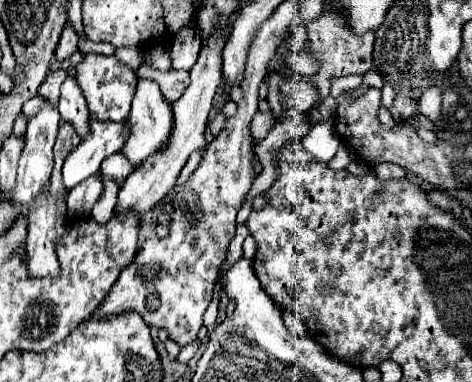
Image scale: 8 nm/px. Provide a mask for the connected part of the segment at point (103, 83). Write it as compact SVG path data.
M84 54L82 62L76 66L76 82L88 102L90 116L96 120L124 120L124 114L130 112L130 102L136 92L134 70L122 64L116 56L102 54Z

